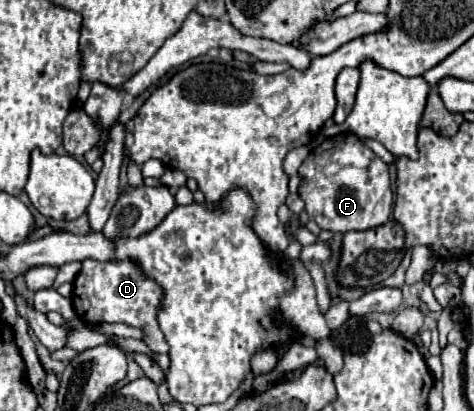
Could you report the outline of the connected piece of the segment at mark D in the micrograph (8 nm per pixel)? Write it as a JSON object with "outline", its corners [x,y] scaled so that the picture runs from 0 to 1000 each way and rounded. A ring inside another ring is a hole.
{"outline":[[[181,628],[173,637],[173,652],[165,672],[156,676],[156,706],[152,706],[152,740],[165,764],[165,774],[181,788],[215,788],[215,783],[253,783],[283,798],[295,798],[304,808],[300,832],[312,837],[312,847],[325,861],[354,861],[354,837],[346,827],[346,813],[333,793],[333,759],[342,754],[342,696],[312,676],[295,642],[283,633],[224,633],[207,637],[194,628]]]}

